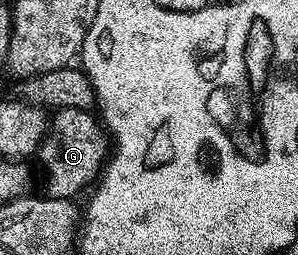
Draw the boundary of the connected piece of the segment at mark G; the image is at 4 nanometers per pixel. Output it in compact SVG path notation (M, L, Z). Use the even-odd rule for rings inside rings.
M79 108L58 109L48 123L45 139L39 147L41 170L45 173L44 193L50 198L76 199L76 194L84 186L92 187L100 178L110 150L110 139L100 121L90 111Z

